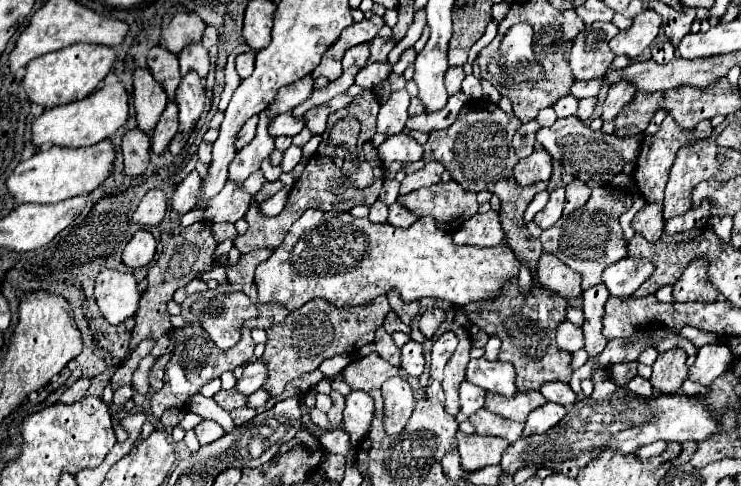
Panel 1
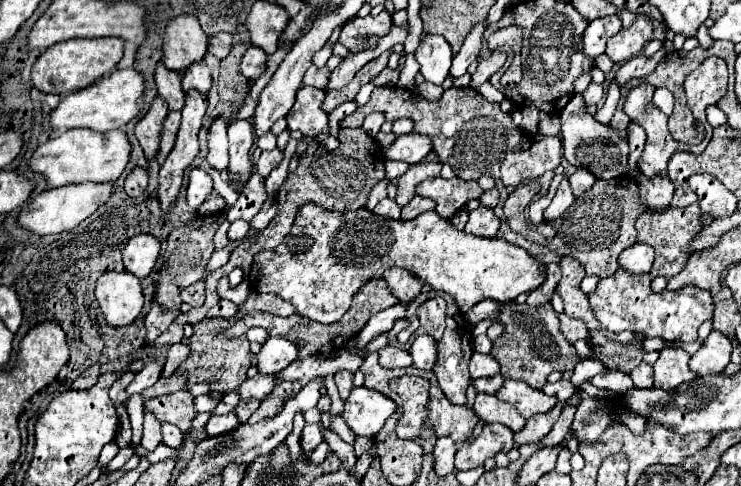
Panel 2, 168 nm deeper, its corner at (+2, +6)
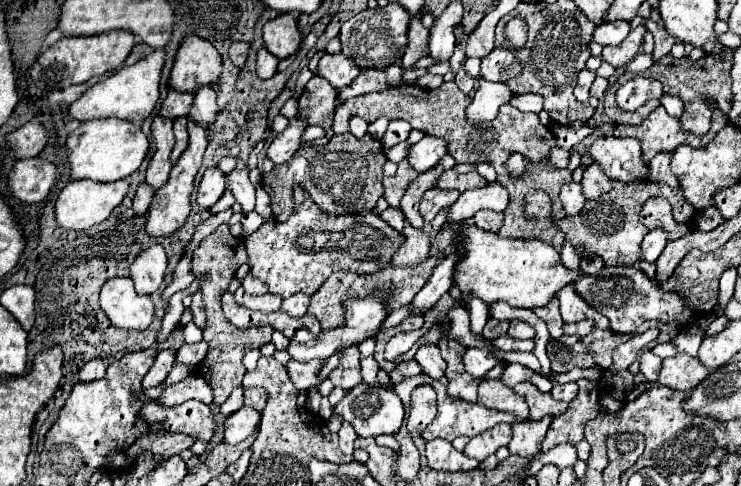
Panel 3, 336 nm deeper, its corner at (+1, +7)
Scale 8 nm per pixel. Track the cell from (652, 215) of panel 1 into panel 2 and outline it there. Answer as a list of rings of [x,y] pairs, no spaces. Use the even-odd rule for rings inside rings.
[[[638,174],[636,182],[640,186],[640,198],[642,198],[642,202],[652,212],[656,212],[660,208],[666,208],[672,202],[674,184],[670,182],[668,176],[652,176],[652,178],[646,178],[646,176]]]

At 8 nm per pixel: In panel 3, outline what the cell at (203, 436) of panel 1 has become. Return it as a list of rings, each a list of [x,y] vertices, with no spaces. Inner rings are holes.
[[[241,407],[239,411],[231,413],[225,419],[223,443],[231,443],[231,445],[241,443],[259,425],[259,419],[261,419],[261,413],[257,413],[253,407]]]

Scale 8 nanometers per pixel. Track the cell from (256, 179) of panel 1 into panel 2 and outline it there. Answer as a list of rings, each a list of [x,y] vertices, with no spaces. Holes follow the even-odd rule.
[[[274,148],[274,150],[270,150],[270,152],[262,152],[262,156],[260,156],[260,160],[258,160],[258,166],[256,166],[256,172],[260,174],[260,176],[268,176],[280,162],[282,162],[282,152],[280,152],[280,148]]]

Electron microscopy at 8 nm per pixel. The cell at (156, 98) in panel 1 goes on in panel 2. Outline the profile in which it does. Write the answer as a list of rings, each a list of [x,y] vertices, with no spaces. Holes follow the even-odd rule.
[[[156,98],[152,102],[150,110],[146,112],[146,116],[136,124],[136,138],[138,138],[140,146],[144,148],[144,156],[148,160],[152,160],[158,154],[160,132],[162,132],[162,124],[166,120],[166,114],[168,114],[166,102]]]

